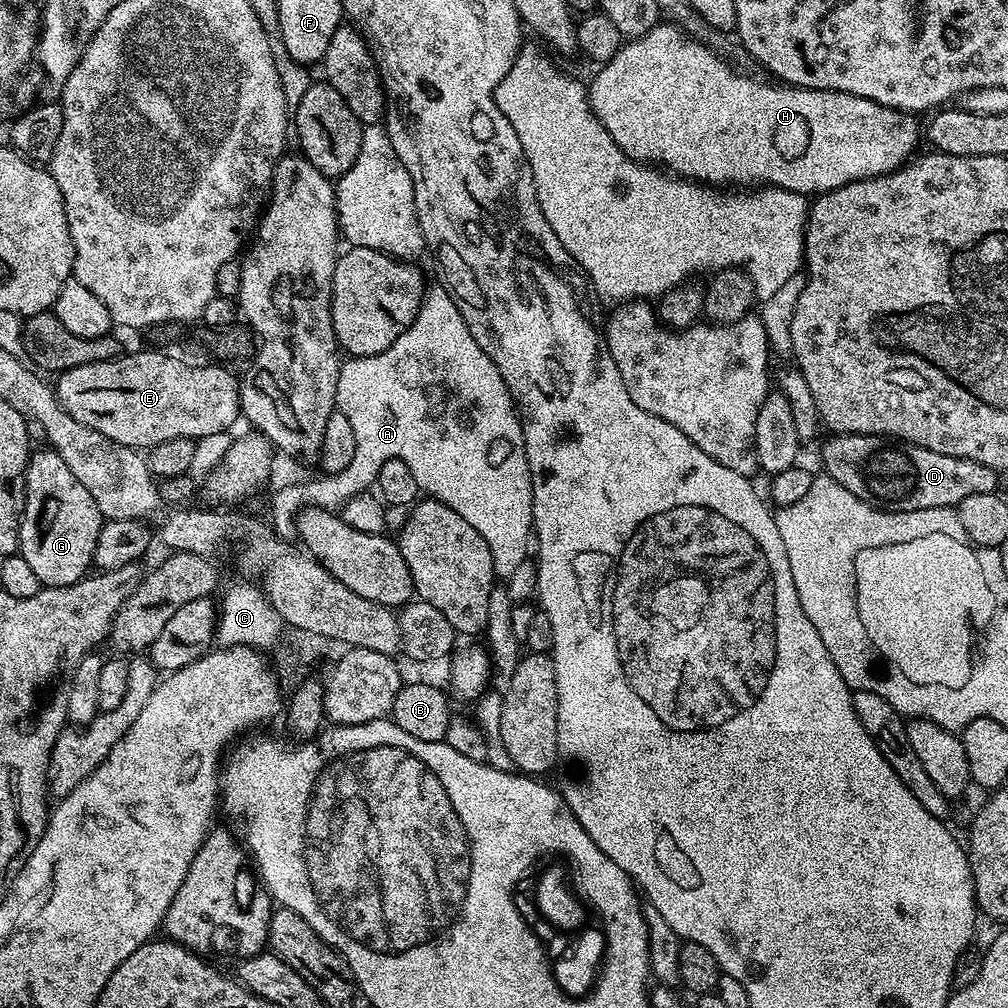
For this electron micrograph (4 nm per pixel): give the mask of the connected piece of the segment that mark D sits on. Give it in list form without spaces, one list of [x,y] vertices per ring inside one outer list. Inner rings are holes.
[[[832,434],[829,440],[820,448],[820,460],[824,463],[823,471],[830,477],[834,478],[834,482],[838,482],[838,486],[846,486],[846,490],[850,490],[850,494],[854,494],[854,498],[858,498],[862,502],[872,505],[873,508],[881,508],[884,512],[913,512],[914,510],[930,510],[931,508],[951,508],[955,509],[962,502],[962,498],[970,498],[970,494],[990,494],[997,491],[996,476],[997,469],[990,466],[982,466],[982,462],[974,462],[970,458],[958,458],[950,454],[938,454],[934,450],[926,450],[917,444],[906,444],[895,438],[887,436],[863,436],[862,434]]]

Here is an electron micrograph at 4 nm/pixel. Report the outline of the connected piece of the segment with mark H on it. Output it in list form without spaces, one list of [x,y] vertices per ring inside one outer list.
[[[660,22],[650,29],[644,36],[629,39],[621,46],[612,60],[601,63],[596,68],[596,77],[586,84],[586,99],[592,112],[602,122],[602,126],[614,138],[616,145],[622,149],[631,160],[648,161],[677,177],[705,186],[771,186],[785,188],[791,192],[801,194],[819,194],[829,192],[835,188],[846,186],[850,182],[865,180],[871,176],[881,176],[901,168],[908,163],[910,157],[917,151],[916,143],[922,140],[922,128],[916,125],[915,115],[901,112],[894,108],[887,108],[876,104],[866,98],[858,98],[854,94],[845,92],[824,92],[821,88],[797,88],[795,86],[777,86],[772,84],[759,84],[740,72],[735,72],[727,64],[725,57],[707,44],[689,38],[684,29],[672,22]]]

